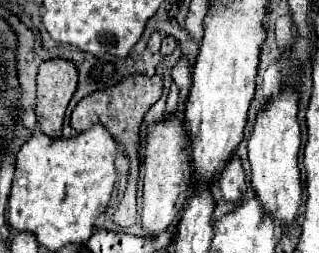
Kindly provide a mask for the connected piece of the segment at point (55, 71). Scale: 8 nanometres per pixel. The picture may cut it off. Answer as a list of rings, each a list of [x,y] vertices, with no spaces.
[[[49,59],[37,73],[37,123],[53,139],[61,137],[61,125],[71,95],[77,89],[77,69],[67,59]]]

